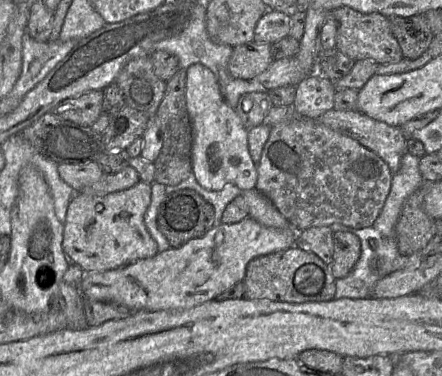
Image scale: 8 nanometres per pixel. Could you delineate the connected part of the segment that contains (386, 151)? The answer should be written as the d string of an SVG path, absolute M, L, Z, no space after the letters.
M335 108L325 112L316 120L343 135L353 138L373 151L387 163L392 173L398 171L401 158L407 151L407 137L399 127L393 127L382 121L375 120L357 110L346 111L336 110Z

